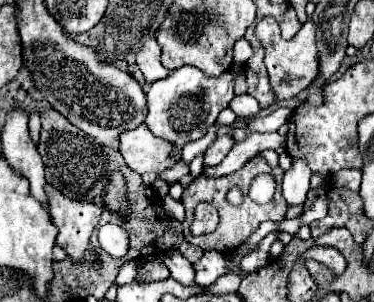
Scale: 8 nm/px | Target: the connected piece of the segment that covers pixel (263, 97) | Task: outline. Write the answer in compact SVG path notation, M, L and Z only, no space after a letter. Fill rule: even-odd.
M248 27L244 39L250 43L250 47L254 49L254 55L244 63L244 69L246 69L246 81L248 81L248 93L258 99L258 103L266 109L270 107L276 99L274 99L274 93L270 93L270 83L268 83L268 73L266 73L266 67L264 67L264 53L262 53L262 47L260 43L254 39L254 27Z

